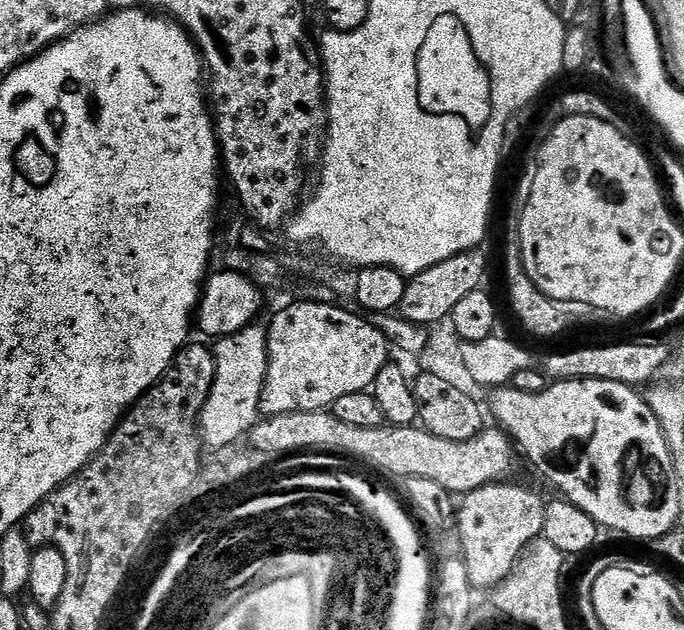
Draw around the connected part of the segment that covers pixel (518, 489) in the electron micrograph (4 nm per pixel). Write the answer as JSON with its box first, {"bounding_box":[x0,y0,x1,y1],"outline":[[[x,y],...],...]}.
{"bounding_box":[455,482,544,589],"outline":[[[513,482],[487,484],[467,493],[459,501],[455,535],[460,535],[460,552],[473,589],[495,589],[514,570],[521,550],[544,530],[544,505],[536,492]]]}

